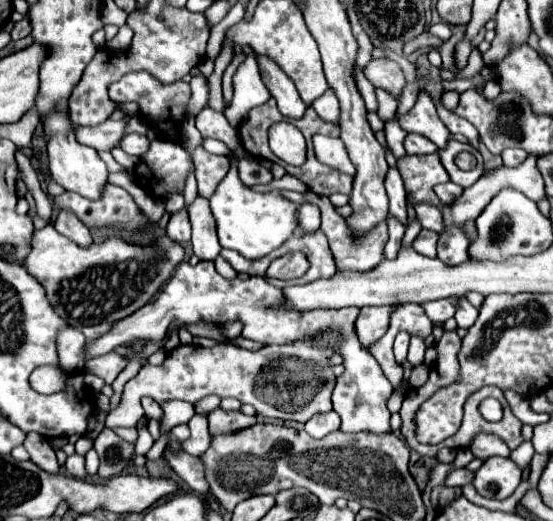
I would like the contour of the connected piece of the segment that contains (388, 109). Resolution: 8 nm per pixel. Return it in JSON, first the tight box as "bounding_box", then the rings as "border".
{"bounding_box":[375,88,398,122],"border":[[[377,88],[375,90],[378,101],[377,114],[383,122],[389,121],[394,117],[398,107],[398,102],[387,91]]]}

